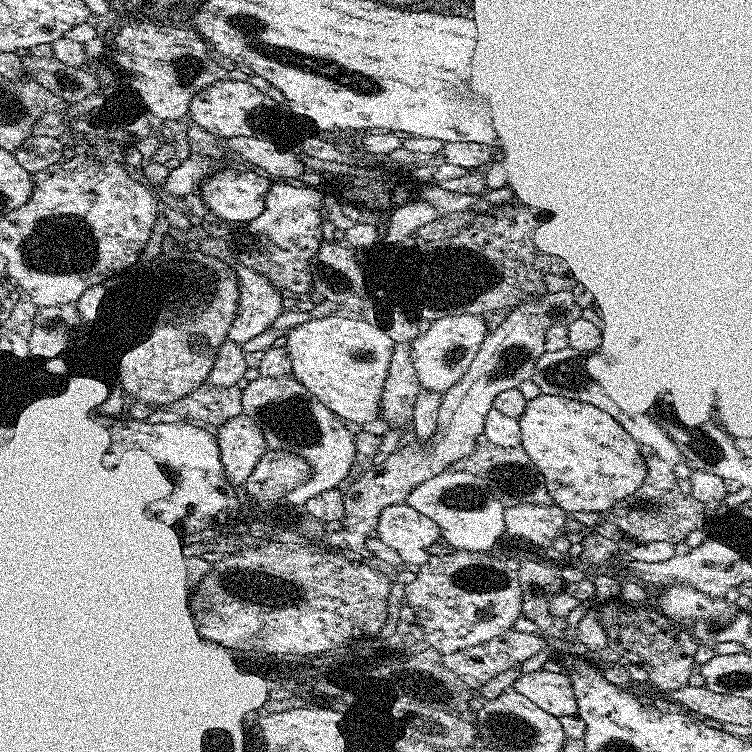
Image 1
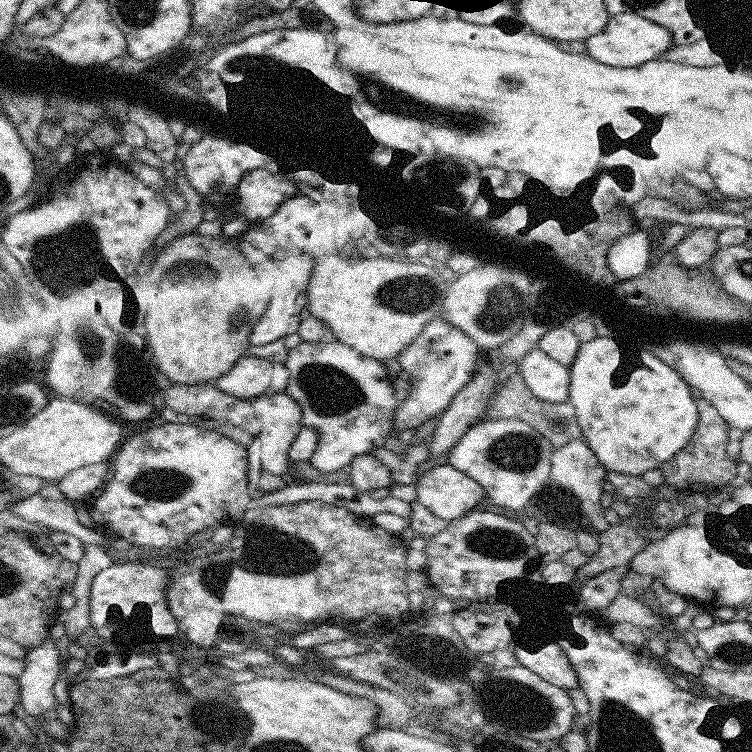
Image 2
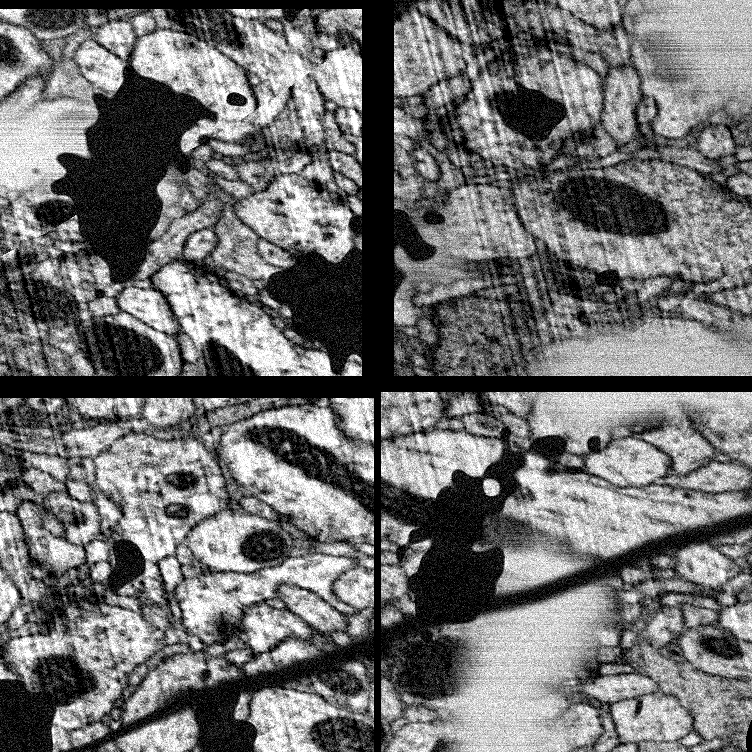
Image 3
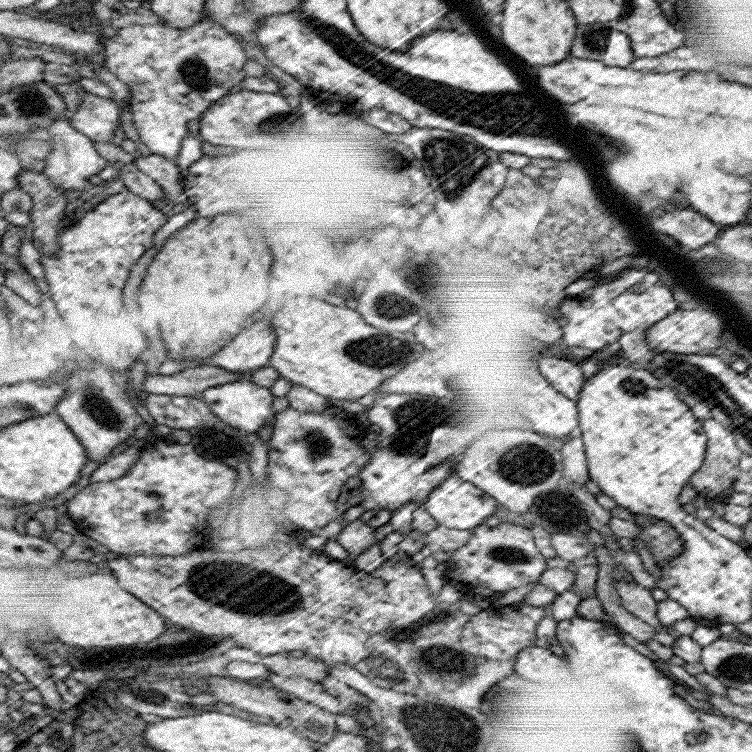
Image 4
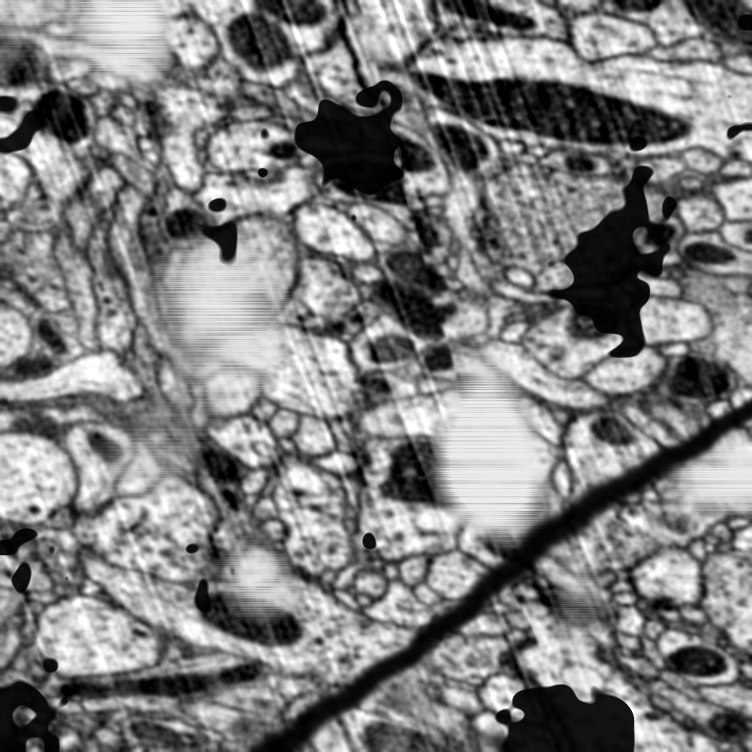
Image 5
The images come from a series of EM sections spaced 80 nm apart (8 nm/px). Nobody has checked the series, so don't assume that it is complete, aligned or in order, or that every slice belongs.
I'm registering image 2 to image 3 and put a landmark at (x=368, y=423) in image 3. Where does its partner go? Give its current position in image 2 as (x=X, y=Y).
(x=370, y=9)

